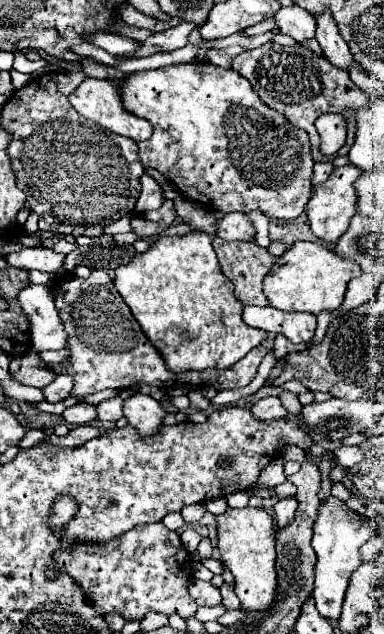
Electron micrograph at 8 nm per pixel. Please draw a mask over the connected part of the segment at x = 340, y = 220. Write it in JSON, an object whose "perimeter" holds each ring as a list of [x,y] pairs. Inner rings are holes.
{"perimeter":[[[349,163],[345,167],[337,167],[323,185],[313,187],[313,195],[311,195],[309,203],[307,203],[307,217],[309,217],[309,225],[311,225],[313,235],[319,237],[321,241],[335,243],[347,231],[347,227],[351,223],[351,217],[355,215],[357,193],[355,193],[353,183],[357,181],[359,173],[361,171],[355,165]]]}

